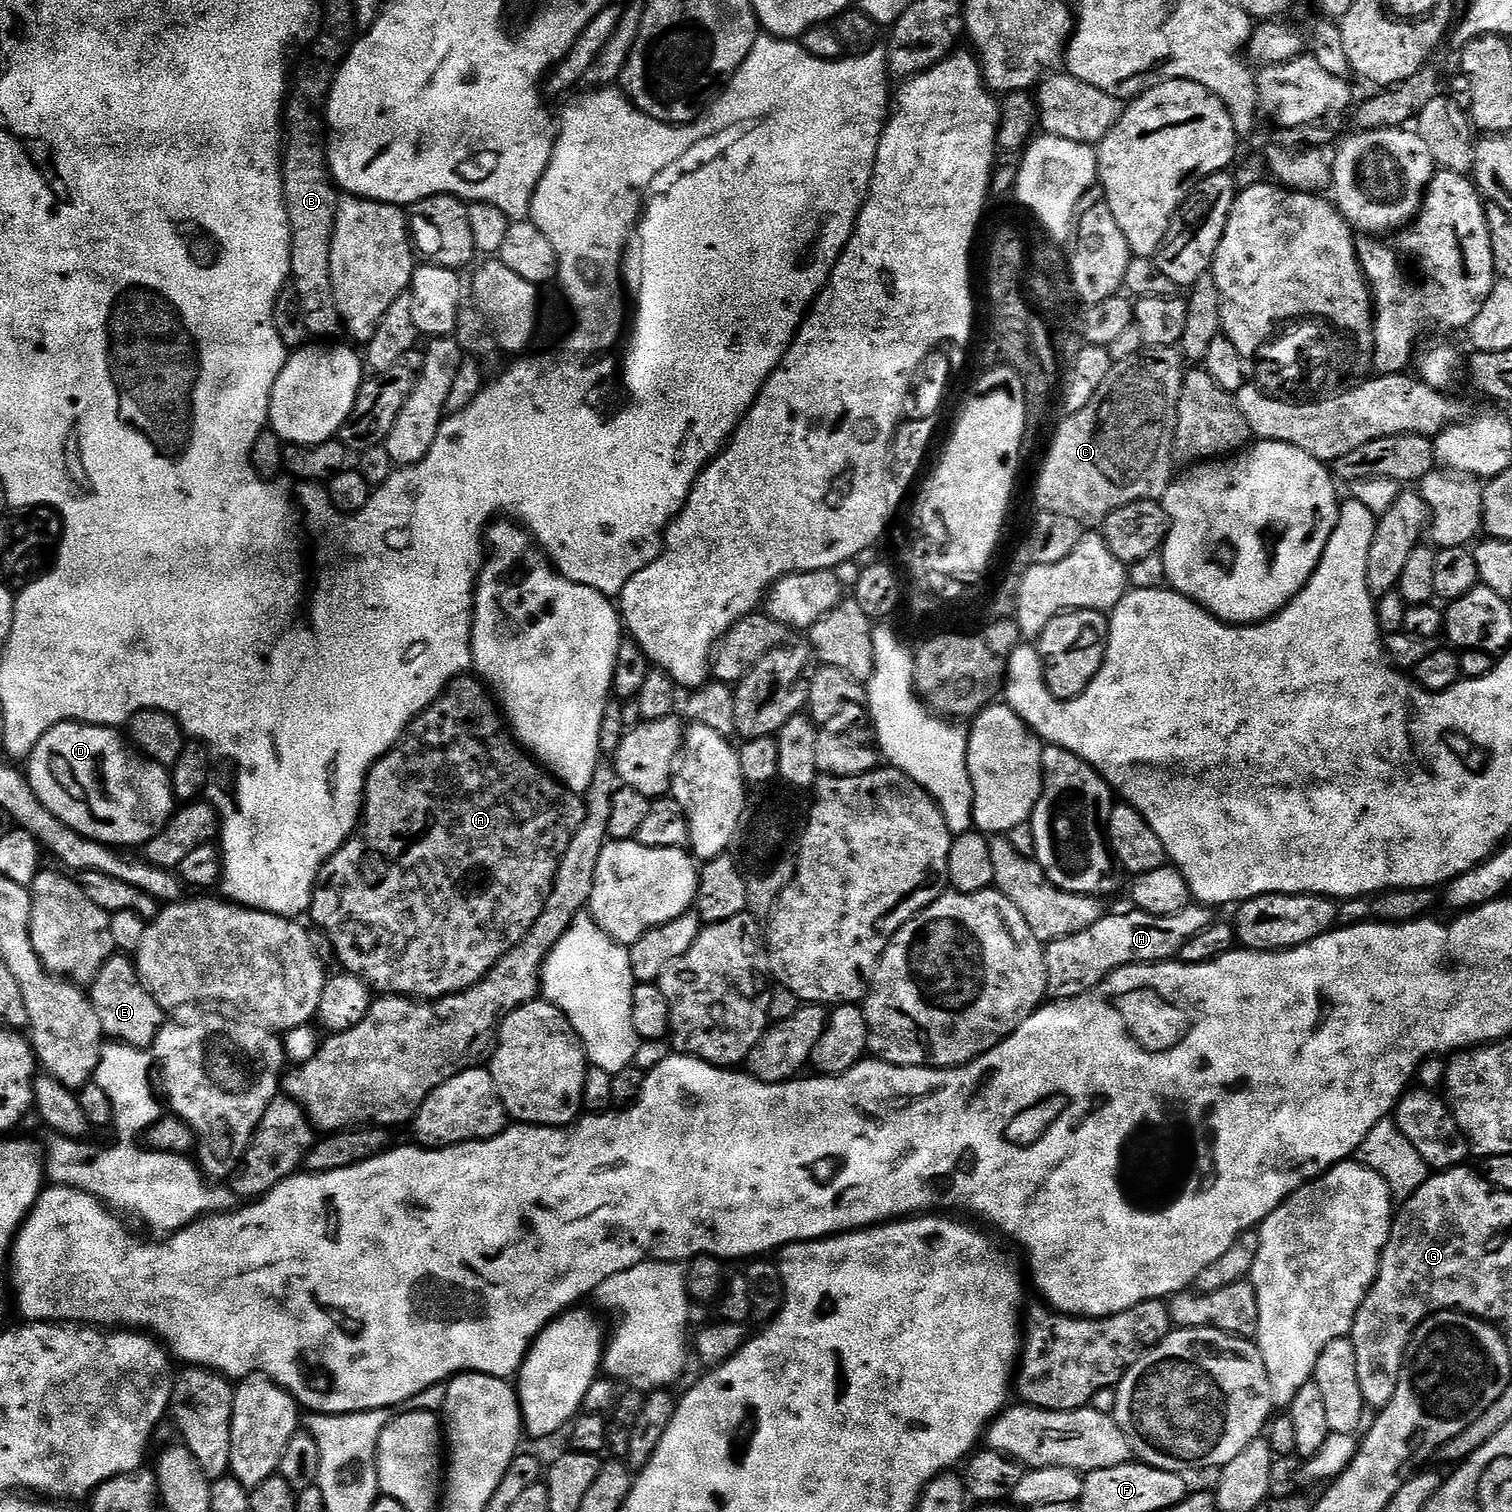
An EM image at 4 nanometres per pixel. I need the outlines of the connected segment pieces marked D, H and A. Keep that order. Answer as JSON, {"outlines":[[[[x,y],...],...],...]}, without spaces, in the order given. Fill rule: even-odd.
{"outlines":[[[[75,722],[56,724],[38,742],[38,746],[34,746],[31,756],[26,761],[26,775],[30,786],[34,790],[34,794],[42,802],[42,806],[46,810],[50,810],[50,814],[54,814],[54,818],[66,822],[66,826],[70,826],[78,834],[82,834],[91,840],[96,840],[100,844],[115,846],[120,850],[132,850],[128,848],[134,847],[135,844],[143,846],[150,843],[168,825],[168,821],[172,819],[172,814],[177,807],[178,801],[172,794],[172,777],[169,769],[163,764],[156,764],[153,760],[148,759],[148,757],[140,755],[135,748],[130,746],[129,741],[121,733],[120,737],[116,732],[119,731],[115,727],[102,724],[78,724]]],[[[1190,902],[1178,914],[1155,916],[1127,910],[1117,916],[1106,914],[1094,926],[1073,936],[1047,941],[1044,948],[1044,987],[1053,1001],[1069,1000],[1101,984],[1111,972],[1131,964],[1158,964],[1171,961],[1201,930],[1214,922],[1207,904]]],[[[465,674],[448,683],[448,687],[444,689],[440,697],[428,707],[420,716],[413,720],[410,727],[404,731],[403,739],[396,747],[391,748],[387,754],[377,762],[377,764],[368,772],[368,780],[364,784],[364,811],[360,817],[359,825],[355,832],[339,850],[320,867],[320,873],[316,875],[316,886],[312,890],[312,906],[310,909],[310,917],[317,929],[327,935],[328,941],[332,944],[332,950],[335,959],[340,959],[340,964],[345,973],[357,976],[363,980],[365,984],[371,988],[376,994],[387,994],[389,996],[406,996],[413,1000],[441,1000],[444,996],[453,996],[462,990],[466,990],[470,986],[474,986],[482,978],[488,976],[488,972],[494,965],[501,960],[505,952],[508,952],[514,946],[524,940],[526,934],[534,926],[534,922],[542,914],[542,910],[548,901],[548,895],[552,892],[552,883],[556,877],[556,871],[560,865],[560,860],[566,854],[566,846],[570,846],[570,842],[574,838],[574,834],[578,834],[578,826],[582,826],[584,821],[584,800],[577,793],[571,792],[565,788],[559,780],[553,778],[541,765],[537,764],[533,757],[523,751],[515,739],[510,735],[509,729],[506,727],[505,721],[502,719],[501,713],[498,711],[497,705],[494,703],[493,697],[490,695],[489,689],[485,687],[479,679],[473,678],[471,675]],[[475,868],[489,868],[492,871],[492,877],[485,882],[481,888],[476,888],[473,892],[464,892],[464,879],[471,874]]]]}

